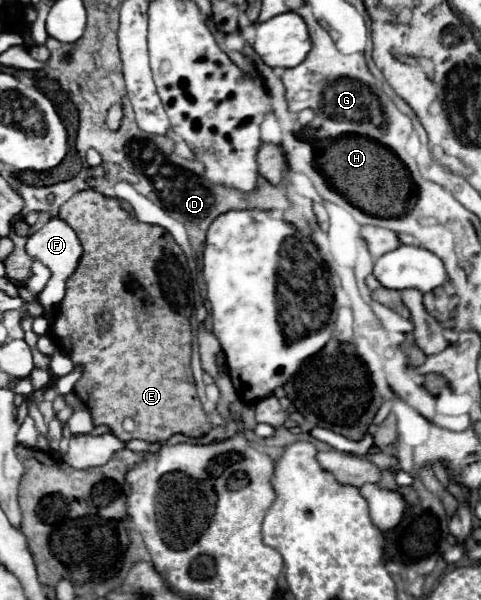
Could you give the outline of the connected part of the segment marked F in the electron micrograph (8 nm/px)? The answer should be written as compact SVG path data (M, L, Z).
M59 217L57 219L51 219L43 229L39 229L37 233L28 236L26 244L26 251L37 261L41 261L45 267L51 269L53 277L49 279L49 311L53 311L63 295L65 295L65 281L69 279L69 275L79 267L79 261L83 257L83 247L81 247L81 241L77 237L77 233L65 223L61 221Z

